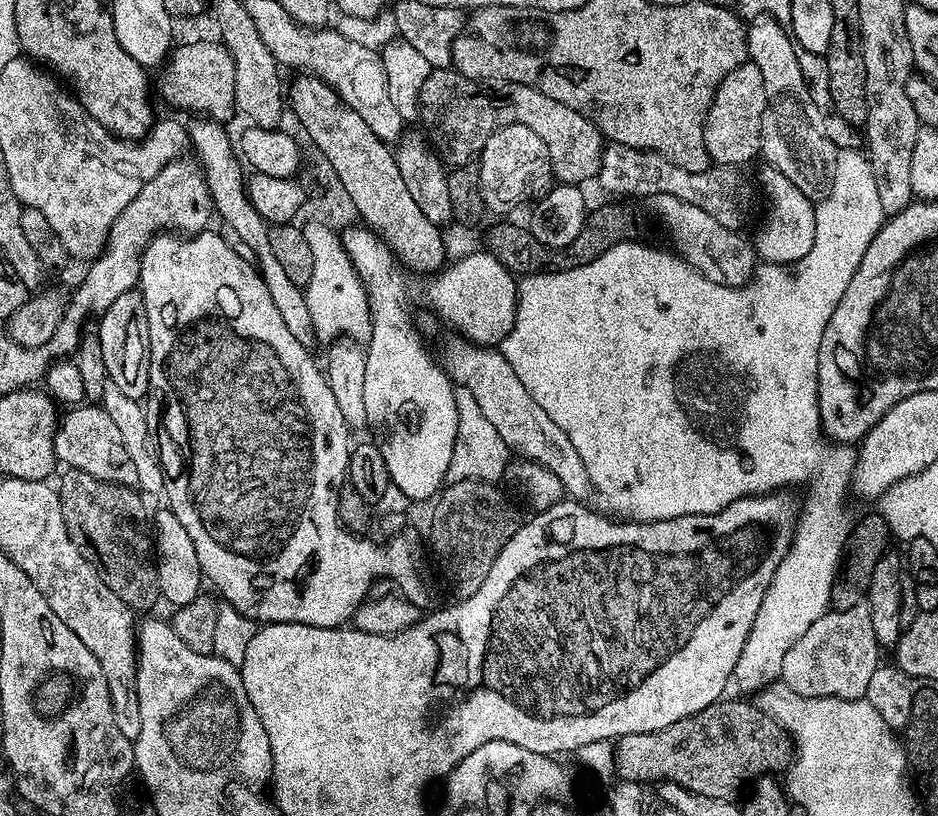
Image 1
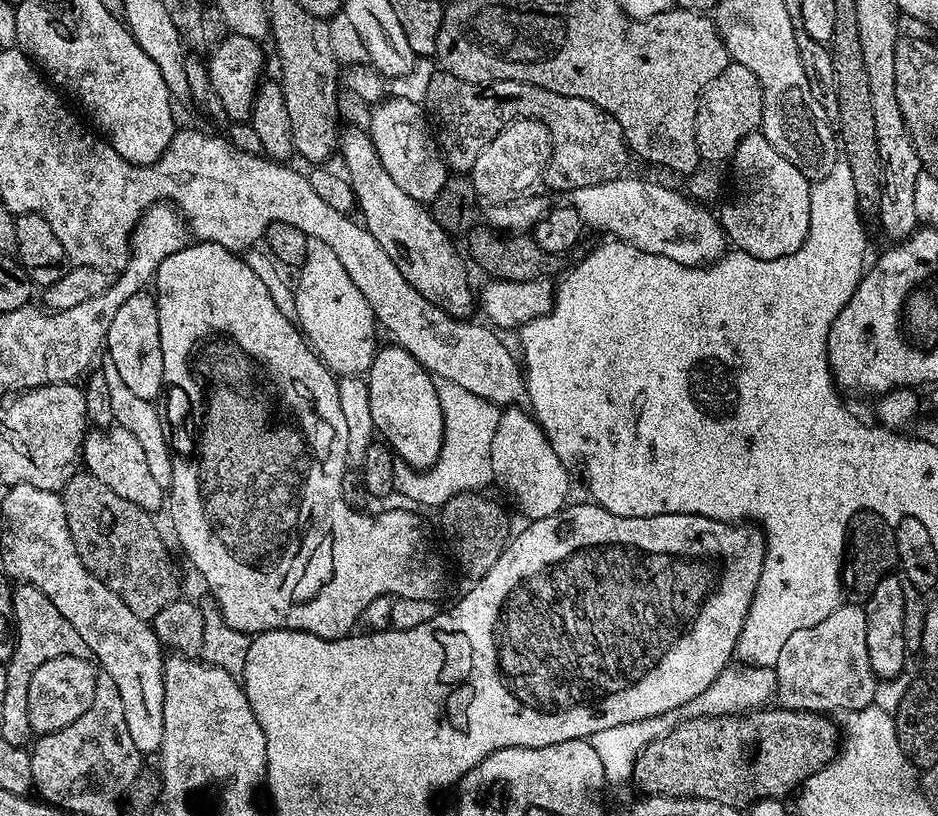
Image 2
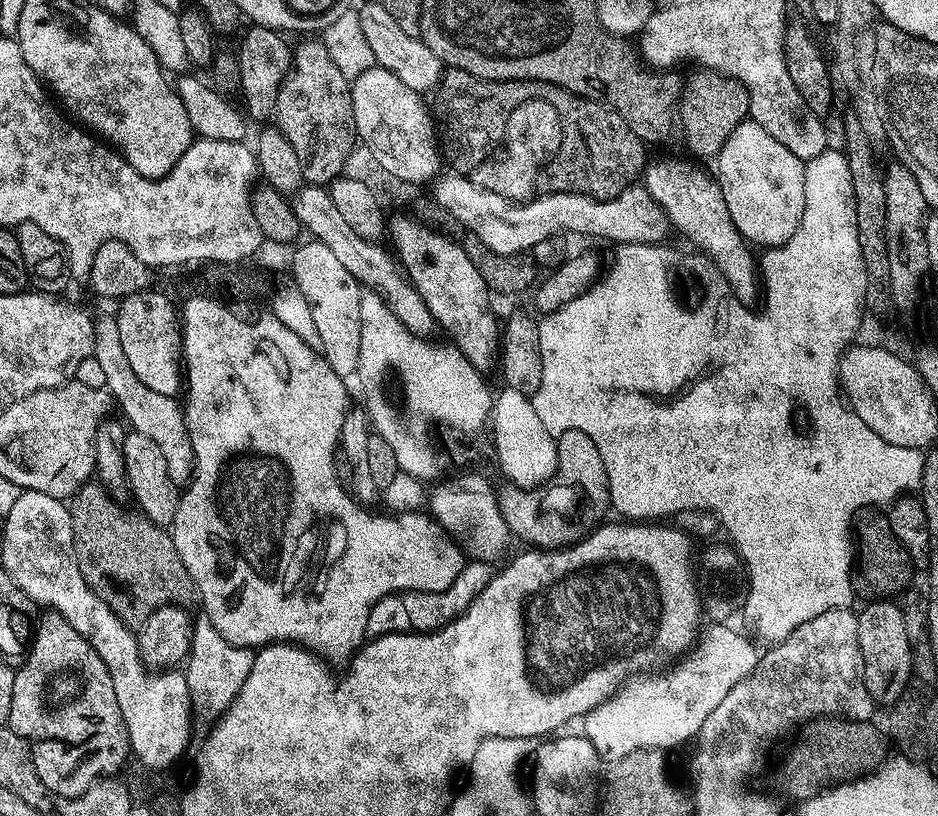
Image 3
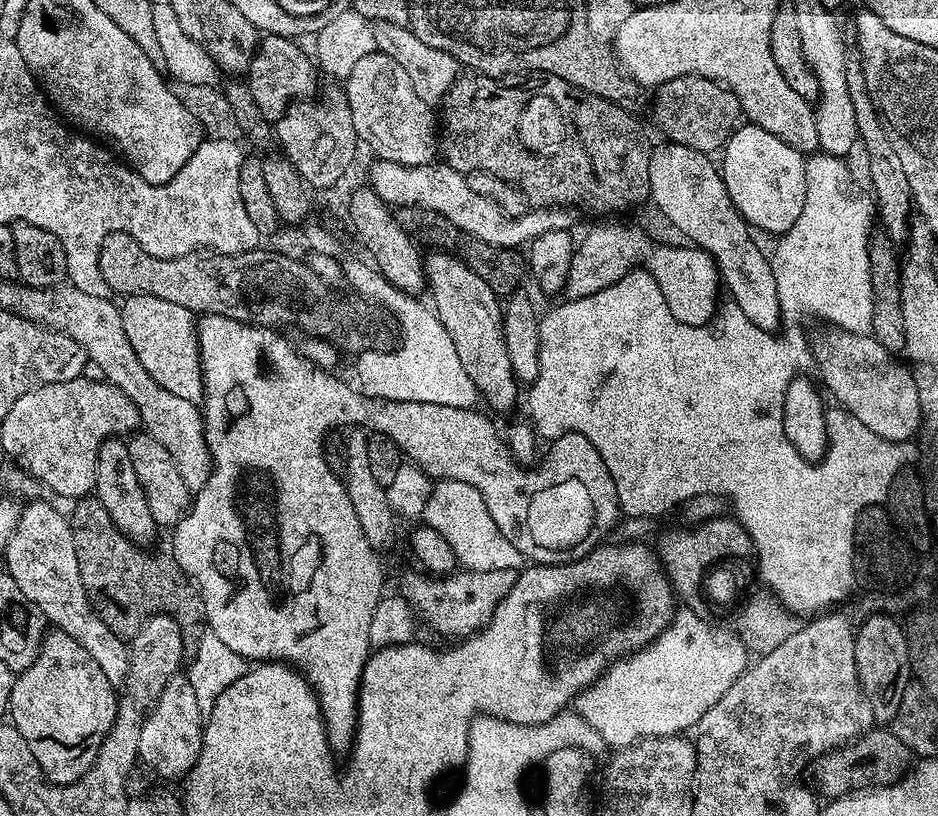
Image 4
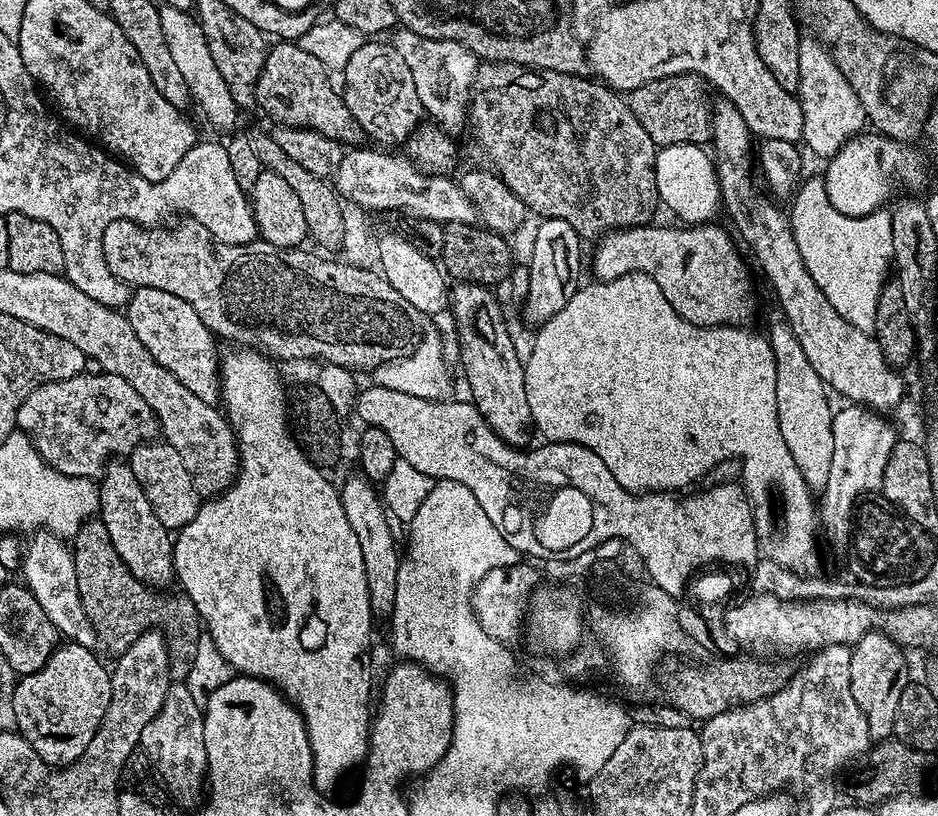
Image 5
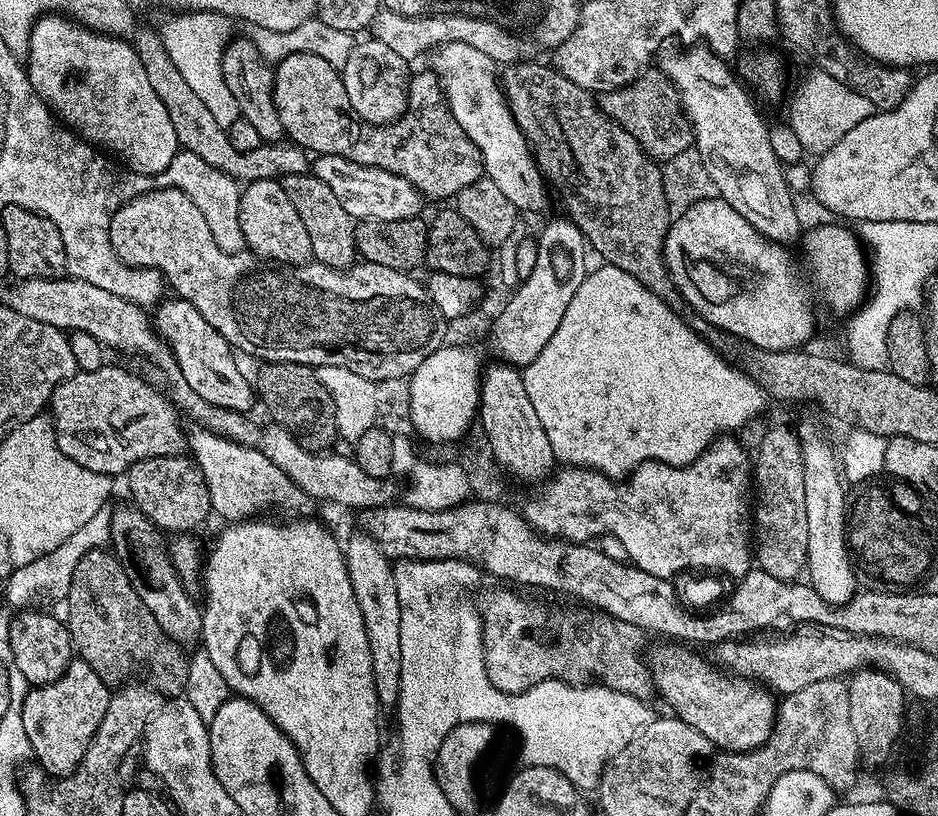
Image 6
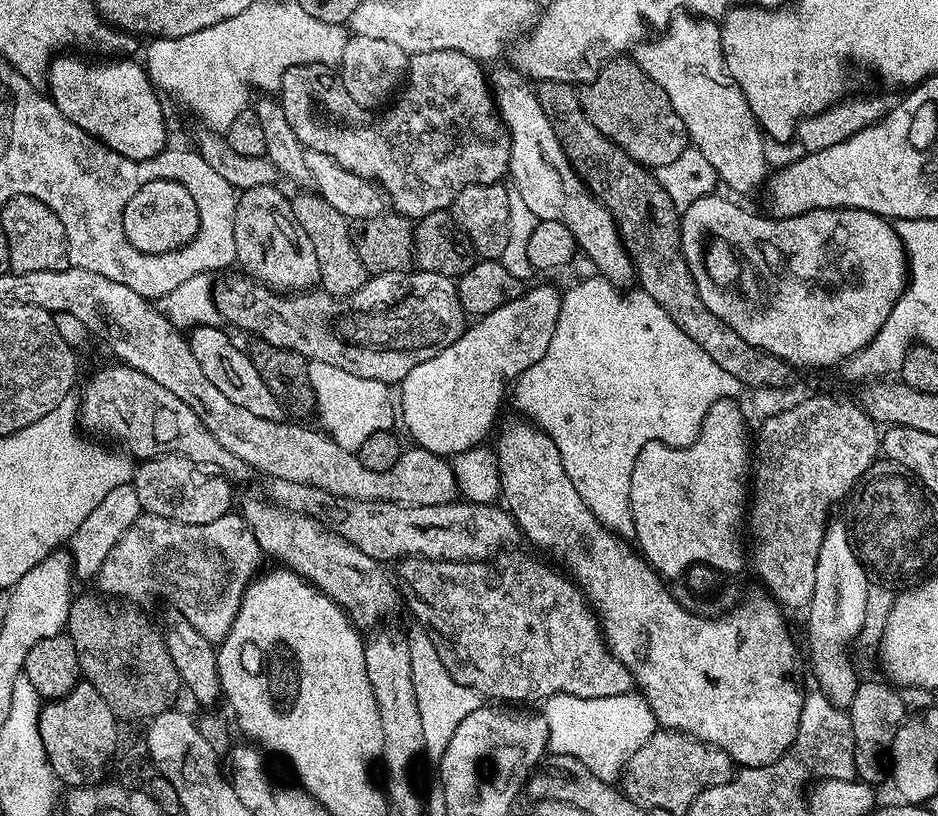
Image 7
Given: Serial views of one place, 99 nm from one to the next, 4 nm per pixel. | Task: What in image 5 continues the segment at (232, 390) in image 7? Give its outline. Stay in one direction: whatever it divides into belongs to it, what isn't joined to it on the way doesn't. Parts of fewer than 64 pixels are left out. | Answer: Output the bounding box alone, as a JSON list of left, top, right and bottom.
[126,288,221,404]

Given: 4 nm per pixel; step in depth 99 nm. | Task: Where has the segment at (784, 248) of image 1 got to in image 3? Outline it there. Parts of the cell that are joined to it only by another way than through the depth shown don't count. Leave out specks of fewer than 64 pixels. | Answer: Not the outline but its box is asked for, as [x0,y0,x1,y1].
[714,118,806,249]

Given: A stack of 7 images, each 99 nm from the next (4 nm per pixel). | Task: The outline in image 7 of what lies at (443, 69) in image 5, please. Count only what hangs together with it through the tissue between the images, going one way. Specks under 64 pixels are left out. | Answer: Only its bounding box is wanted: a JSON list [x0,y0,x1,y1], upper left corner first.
[490,66,633,286]

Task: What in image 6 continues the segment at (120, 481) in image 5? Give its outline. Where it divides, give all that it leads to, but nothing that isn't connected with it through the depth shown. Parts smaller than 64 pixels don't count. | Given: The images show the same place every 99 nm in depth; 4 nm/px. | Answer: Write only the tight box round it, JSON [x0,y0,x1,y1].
[110,502,204,646]

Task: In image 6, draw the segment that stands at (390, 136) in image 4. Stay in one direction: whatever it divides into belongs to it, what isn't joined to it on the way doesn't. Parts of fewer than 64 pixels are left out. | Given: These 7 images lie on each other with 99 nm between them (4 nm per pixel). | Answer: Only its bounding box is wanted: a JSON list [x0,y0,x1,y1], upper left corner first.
[342,38,409,124]

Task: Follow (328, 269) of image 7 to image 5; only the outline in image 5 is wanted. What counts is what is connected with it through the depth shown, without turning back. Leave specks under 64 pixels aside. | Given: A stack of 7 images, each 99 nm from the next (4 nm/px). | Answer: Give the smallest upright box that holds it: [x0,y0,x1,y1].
[248,132,343,249]

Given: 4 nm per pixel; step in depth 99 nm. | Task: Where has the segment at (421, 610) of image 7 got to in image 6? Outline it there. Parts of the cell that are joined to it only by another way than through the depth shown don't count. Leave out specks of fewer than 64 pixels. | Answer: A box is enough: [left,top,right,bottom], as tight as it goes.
[478,586,654,701]

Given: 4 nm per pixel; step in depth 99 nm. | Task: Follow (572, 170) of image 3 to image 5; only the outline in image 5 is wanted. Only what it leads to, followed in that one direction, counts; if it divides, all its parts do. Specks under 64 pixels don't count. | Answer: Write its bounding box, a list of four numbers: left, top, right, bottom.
[470,70,658,242]

